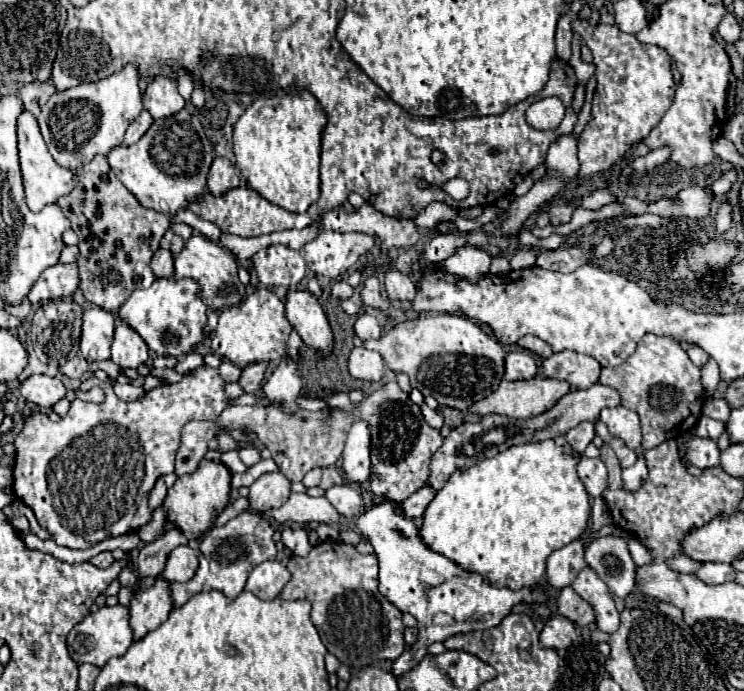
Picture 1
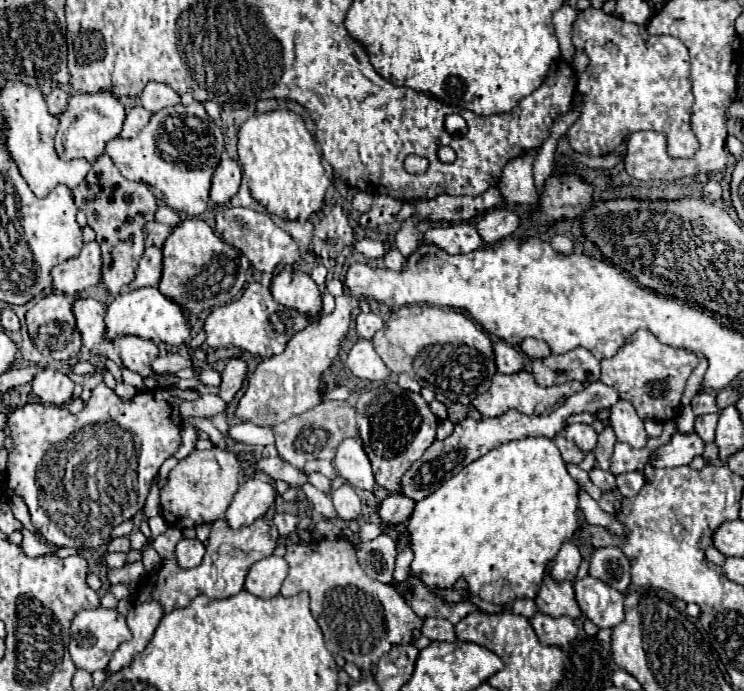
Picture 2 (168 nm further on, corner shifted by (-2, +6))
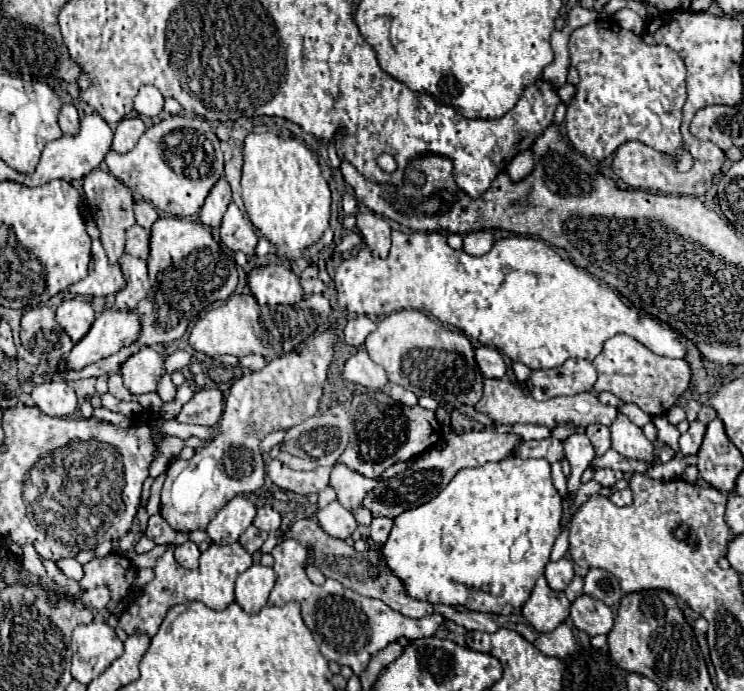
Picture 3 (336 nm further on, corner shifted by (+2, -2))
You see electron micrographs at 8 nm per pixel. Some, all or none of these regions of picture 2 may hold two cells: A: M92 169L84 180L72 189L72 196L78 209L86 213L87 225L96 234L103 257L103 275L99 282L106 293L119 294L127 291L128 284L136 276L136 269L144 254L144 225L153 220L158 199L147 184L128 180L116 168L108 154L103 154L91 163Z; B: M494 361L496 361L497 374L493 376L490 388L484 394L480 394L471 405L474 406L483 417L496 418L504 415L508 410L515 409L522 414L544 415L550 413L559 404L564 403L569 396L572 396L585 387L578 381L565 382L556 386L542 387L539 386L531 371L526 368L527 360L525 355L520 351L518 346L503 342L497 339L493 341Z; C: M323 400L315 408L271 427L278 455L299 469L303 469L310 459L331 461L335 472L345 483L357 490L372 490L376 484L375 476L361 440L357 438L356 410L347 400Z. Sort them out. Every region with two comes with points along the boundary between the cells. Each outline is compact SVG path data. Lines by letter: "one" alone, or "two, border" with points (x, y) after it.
A: one
B: two, border (524, 368), (512, 373), (497, 373)
C: two, border (356, 437), (346, 438), (338, 445), (332, 462)

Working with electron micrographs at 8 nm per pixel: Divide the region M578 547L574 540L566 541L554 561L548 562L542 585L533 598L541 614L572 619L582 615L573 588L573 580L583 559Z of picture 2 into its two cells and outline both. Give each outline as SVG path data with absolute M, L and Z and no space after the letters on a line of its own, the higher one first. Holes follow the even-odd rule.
M574 540L566 541L556 554L551 567L551 578L558 582L573 581L582 561L580 549Z
M552 561L547 564L547 570L542 580L542 585L538 589L534 602L538 608L538 612L552 616L552 618L568 618L576 619L582 615L582 611L575 599L575 590L573 581L558 582L551 578Z

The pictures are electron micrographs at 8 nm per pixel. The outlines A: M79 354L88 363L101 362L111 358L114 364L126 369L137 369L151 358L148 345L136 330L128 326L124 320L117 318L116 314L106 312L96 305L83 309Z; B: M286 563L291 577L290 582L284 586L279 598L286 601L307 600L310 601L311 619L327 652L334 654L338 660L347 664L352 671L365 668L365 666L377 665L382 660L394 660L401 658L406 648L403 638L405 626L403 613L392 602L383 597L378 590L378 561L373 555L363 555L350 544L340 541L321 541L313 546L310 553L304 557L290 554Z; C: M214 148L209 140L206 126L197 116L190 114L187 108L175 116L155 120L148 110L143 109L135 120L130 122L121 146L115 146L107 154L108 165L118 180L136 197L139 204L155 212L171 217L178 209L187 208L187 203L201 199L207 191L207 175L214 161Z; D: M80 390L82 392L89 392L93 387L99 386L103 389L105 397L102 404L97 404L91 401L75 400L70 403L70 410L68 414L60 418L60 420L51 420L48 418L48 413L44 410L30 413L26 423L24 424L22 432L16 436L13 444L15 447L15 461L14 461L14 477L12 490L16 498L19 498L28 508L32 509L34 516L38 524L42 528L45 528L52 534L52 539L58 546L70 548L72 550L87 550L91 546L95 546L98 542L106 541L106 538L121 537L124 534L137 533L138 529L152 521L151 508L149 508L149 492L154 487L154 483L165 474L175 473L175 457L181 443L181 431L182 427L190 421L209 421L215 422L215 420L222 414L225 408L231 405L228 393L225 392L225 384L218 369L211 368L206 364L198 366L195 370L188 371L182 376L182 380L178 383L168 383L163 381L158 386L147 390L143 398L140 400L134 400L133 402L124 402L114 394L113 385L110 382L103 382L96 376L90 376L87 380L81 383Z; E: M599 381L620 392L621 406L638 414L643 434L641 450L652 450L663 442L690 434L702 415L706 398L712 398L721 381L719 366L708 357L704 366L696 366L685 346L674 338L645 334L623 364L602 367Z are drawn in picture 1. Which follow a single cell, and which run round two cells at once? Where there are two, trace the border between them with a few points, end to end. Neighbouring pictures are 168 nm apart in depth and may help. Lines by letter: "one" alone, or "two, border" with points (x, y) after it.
A: two, border (116, 317), (110, 345), (111, 357)
B: one
C: two, border (155, 120), (134, 143), (122, 145)
D: one
E: two, border (701, 367), (700, 382), (706, 397)

